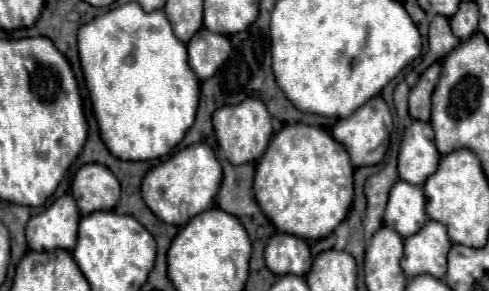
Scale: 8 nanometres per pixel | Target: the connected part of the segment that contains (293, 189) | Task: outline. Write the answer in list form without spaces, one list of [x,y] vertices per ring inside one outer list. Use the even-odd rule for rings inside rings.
[[[302,123],[280,129],[256,165],[254,193],[260,209],[282,233],[302,239],[328,237],[346,217],[354,199],[354,167],[342,145],[322,127]]]

